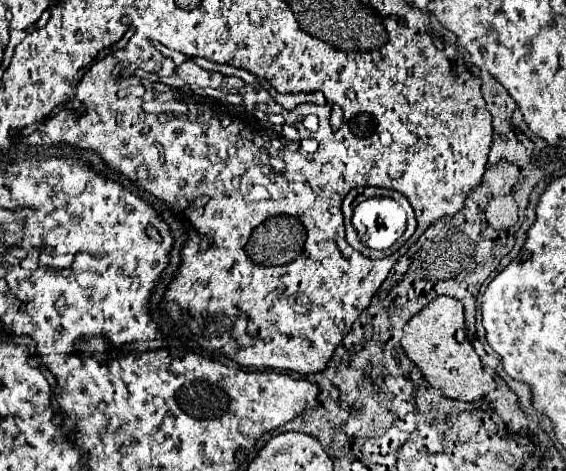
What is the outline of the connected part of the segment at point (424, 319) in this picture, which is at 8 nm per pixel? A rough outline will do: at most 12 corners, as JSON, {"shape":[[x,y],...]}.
{"shape":[[432,299],[400,341],[448,399],[494,389],[466,339],[464,307]]}

